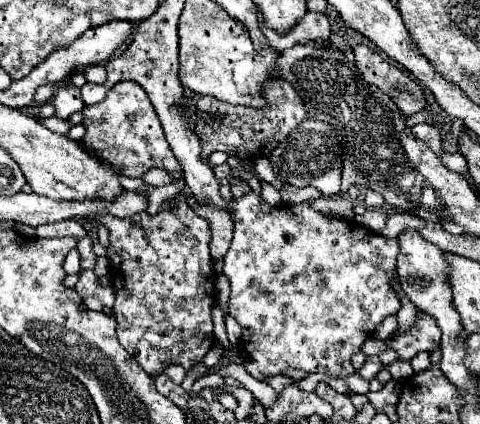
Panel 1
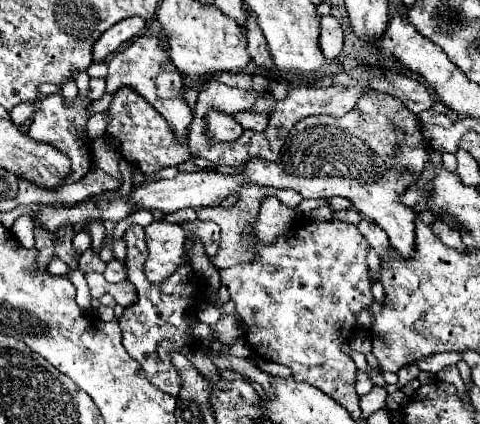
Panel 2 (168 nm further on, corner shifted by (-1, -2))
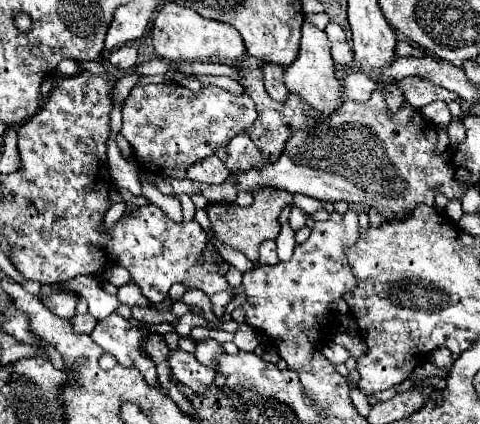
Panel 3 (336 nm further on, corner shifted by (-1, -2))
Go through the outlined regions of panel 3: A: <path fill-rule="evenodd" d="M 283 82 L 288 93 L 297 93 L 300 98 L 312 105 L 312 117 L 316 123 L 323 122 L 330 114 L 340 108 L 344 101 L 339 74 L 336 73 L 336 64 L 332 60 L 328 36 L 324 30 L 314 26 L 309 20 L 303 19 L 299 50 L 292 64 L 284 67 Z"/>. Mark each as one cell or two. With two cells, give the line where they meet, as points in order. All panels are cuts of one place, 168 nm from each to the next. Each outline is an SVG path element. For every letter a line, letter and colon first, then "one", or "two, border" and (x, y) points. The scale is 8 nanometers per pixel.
A: one

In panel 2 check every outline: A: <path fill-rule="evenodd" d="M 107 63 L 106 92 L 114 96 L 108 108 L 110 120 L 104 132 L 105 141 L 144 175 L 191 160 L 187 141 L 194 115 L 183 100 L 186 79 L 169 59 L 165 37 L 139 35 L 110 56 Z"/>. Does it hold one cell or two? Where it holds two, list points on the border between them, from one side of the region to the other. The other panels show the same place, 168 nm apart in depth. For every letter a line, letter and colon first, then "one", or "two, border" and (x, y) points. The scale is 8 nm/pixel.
A: two, border (114, 93), (123, 86), (132, 87), (169, 124), (174, 136), (180, 142), (186, 142)

